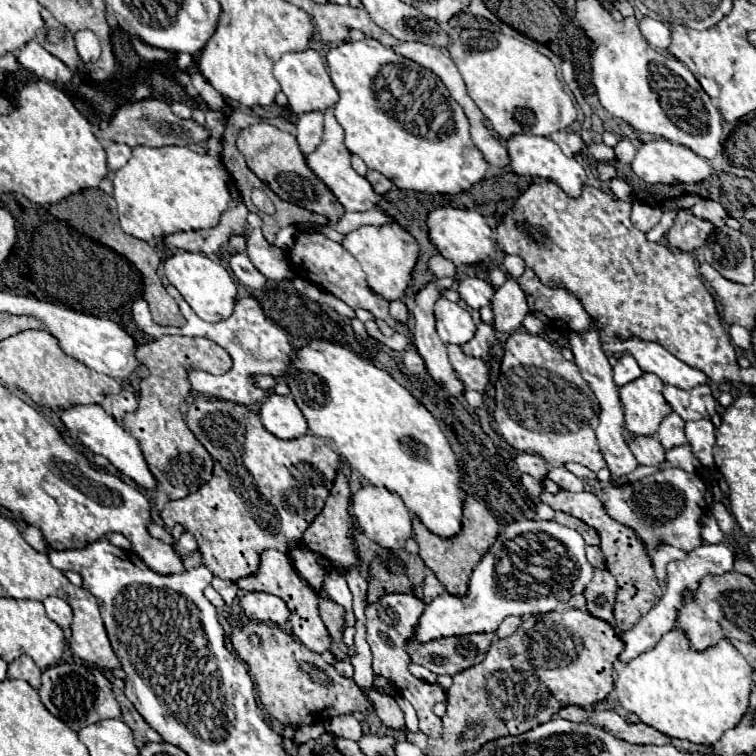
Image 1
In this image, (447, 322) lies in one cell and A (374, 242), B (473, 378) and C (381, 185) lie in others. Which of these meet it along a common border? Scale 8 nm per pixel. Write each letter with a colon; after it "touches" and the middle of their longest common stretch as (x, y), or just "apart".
A: apart
B: touches (454, 344)
C: apart

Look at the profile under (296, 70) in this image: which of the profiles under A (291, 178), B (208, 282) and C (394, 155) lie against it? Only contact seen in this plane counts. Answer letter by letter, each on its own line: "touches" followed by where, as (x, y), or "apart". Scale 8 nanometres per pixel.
A: apart
B: apart
C: touches (331, 79)

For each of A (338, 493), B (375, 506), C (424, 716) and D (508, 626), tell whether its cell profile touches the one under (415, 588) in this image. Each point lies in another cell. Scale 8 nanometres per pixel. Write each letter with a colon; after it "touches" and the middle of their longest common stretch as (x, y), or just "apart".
A: touches (356, 545)
B: touches (379, 544)
C: touches (398, 592)
D: apart

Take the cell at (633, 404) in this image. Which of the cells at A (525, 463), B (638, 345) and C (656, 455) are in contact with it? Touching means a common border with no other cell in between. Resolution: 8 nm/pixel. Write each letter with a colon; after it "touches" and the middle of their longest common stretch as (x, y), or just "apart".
A: apart
B: touches (656, 375)
C: touches (644, 435)

